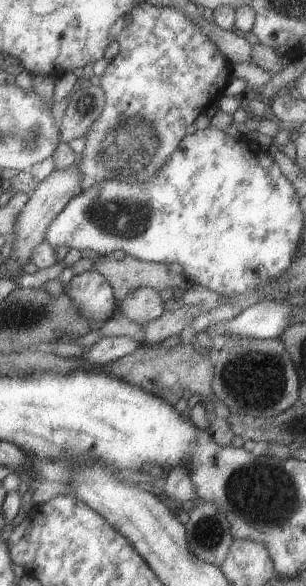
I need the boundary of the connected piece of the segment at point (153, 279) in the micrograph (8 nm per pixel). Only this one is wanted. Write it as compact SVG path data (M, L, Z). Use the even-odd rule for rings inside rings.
M99 256L91 260L91 272L97 272L113 290L115 300L121 300L133 288L151 288L157 294L171 288L187 292L191 284L183 276L171 276L165 266L139 262L129 256L115 260L113 256Z

